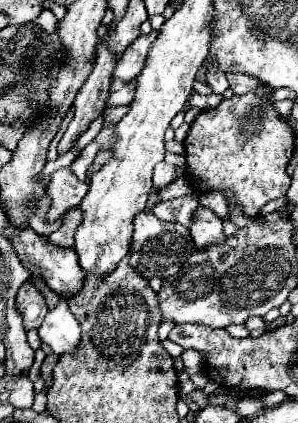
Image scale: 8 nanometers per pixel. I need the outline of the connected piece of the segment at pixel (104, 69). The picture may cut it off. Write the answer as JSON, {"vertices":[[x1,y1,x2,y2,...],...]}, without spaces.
{"vertices":[[108,35,102,41,98,41,98,45,96,45,96,51,98,51,96,65,94,65,92,73,88,75,88,79,84,81,84,85,80,87,80,91,76,95,76,101,74,101,74,117,72,117,66,133,62,135,62,139,58,143,58,155,70,151,72,145,74,145,74,141,106,109,108,87,110,87,114,65,116,65,114,55,106,47,106,41,108,41]]}

